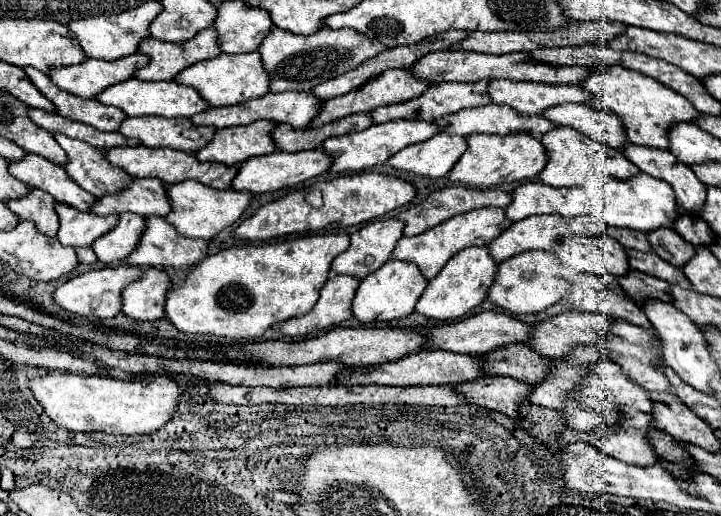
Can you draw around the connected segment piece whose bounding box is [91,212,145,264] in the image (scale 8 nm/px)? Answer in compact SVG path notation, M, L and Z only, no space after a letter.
M125 212L119 216L119 224L111 232L107 232L107 236L95 240L91 248L103 264L127 260L127 256L137 248L143 228L145 218L141 218L139 214Z

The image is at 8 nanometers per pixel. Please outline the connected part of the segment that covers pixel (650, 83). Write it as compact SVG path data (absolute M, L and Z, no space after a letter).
M619 66L603 68L603 72L591 72L591 76L585 78L579 86L585 88L593 96L591 102L595 106L609 108L623 120L629 142L637 146L667 150L669 148L669 138L667 138L669 128L679 122L693 122L695 116L701 116L701 112L697 112L689 104L689 100L679 96L675 90L659 84L657 80L645 74L619 68Z

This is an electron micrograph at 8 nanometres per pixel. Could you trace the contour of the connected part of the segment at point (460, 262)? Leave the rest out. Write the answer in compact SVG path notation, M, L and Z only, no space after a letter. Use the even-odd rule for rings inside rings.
M469 246L457 252L443 270L429 280L423 296L417 302L415 312L433 318L433 320L455 320L465 314L469 314L473 308L477 308L489 294L489 286L493 284L497 272L497 262L491 258L487 246Z

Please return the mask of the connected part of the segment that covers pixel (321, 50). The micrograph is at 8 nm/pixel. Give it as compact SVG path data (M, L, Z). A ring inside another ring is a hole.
M273 28L271 34L259 46L263 66L271 74L271 92L311 90L315 88L315 84L341 76L347 70L357 68L363 60L369 60L385 50L387 46L379 44L379 40L369 36L359 36L353 28L343 28L343 30L321 28L319 32L309 36L299 36L293 32L283 32L281 28Z

